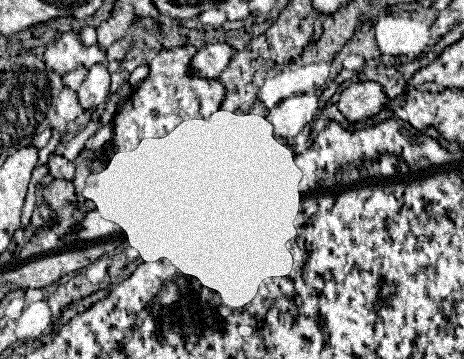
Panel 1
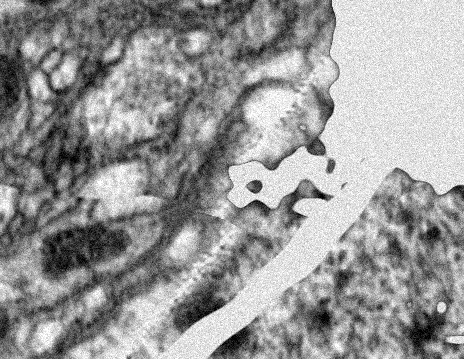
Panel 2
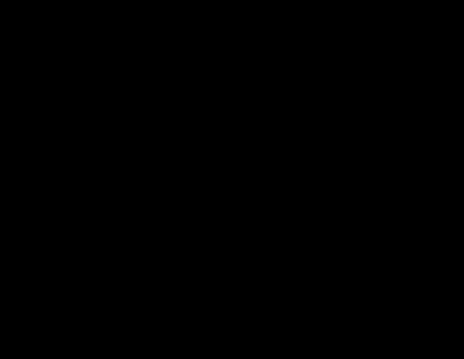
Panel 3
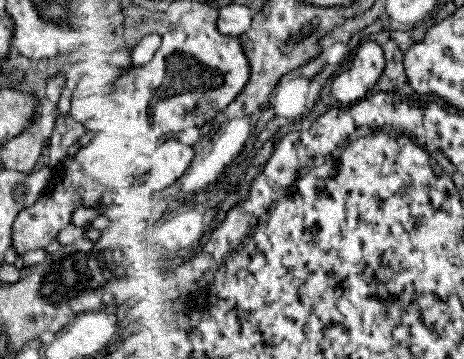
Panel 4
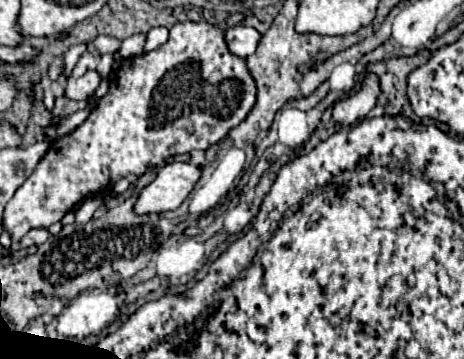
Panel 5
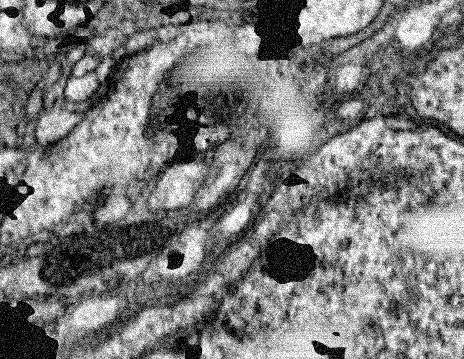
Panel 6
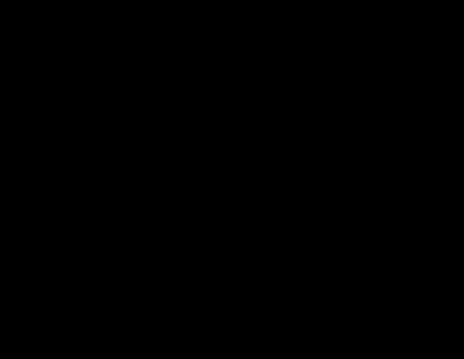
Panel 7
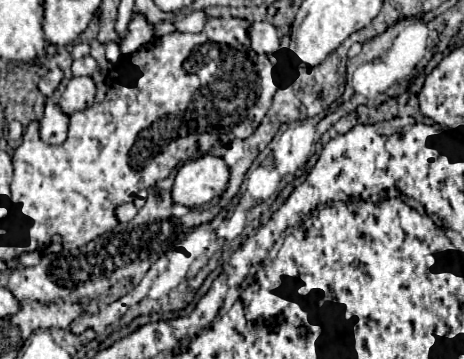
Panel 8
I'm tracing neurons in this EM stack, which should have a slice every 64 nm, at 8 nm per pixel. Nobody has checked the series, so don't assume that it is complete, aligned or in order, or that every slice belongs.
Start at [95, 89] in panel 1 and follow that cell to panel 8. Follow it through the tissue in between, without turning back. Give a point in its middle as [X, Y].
[80, 94]

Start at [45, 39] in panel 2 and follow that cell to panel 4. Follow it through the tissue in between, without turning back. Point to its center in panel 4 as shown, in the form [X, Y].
[55, 86]

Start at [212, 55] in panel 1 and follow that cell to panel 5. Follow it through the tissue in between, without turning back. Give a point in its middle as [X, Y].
[242, 41]

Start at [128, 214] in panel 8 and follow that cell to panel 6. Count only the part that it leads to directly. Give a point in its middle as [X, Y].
[115, 207]

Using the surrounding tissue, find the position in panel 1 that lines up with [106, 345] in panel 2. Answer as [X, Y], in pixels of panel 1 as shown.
[102, 329]

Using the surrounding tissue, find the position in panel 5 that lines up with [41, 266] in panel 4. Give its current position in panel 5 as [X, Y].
[41, 243]

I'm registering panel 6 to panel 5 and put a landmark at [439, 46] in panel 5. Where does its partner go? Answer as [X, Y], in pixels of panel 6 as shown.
[439, 46]

